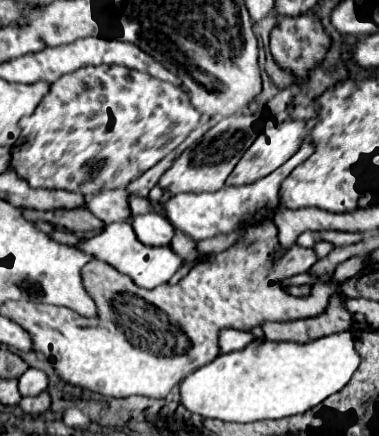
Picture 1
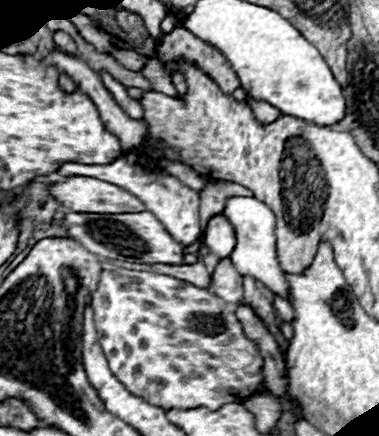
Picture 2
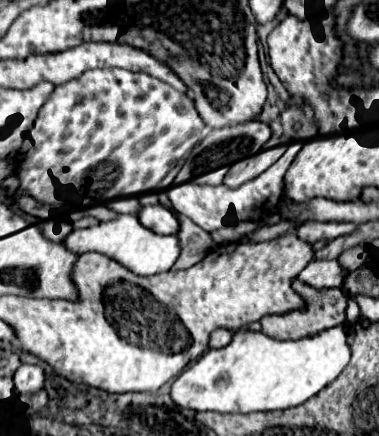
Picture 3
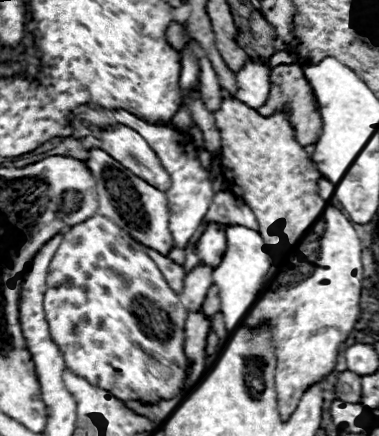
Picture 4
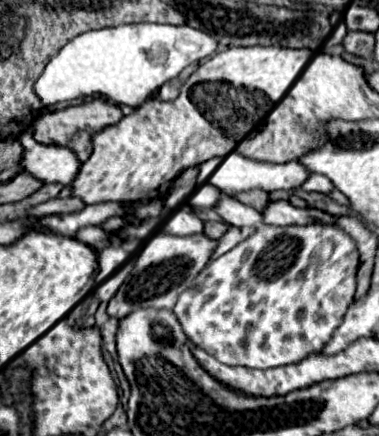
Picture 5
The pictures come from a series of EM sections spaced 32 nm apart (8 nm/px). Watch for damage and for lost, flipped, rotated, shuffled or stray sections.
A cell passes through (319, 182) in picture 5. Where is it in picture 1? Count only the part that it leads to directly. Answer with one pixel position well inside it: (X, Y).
(63, 237)

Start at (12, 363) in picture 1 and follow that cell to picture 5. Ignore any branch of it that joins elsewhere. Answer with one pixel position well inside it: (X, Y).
(360, 43)

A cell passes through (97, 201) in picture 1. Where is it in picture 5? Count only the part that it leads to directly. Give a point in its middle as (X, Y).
(234, 213)

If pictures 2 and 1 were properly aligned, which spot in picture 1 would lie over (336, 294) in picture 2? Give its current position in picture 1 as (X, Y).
(40, 288)

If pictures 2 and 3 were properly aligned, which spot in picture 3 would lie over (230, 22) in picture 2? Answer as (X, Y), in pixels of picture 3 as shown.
(318, 364)

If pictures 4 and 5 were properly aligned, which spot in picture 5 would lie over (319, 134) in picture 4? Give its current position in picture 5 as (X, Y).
(107, 100)

